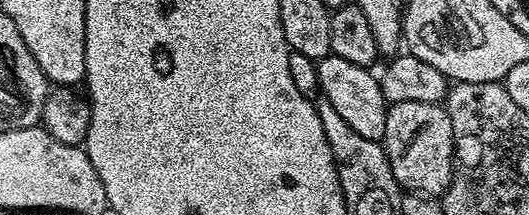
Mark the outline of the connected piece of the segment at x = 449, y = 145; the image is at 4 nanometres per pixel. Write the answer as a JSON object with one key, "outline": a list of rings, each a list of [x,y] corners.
{"outline":[[[415,100],[389,105],[382,145],[394,180],[400,188],[429,196],[443,195],[448,189],[454,173],[456,145],[454,128],[443,105],[418,103]]]}

